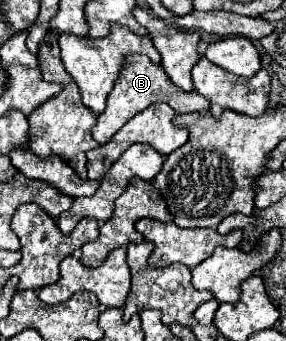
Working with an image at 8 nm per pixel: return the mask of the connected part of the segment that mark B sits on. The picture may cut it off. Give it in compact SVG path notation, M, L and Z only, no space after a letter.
M127 56L127 64L125 70L121 72L119 80L115 82L113 92L107 98L107 108L103 114L97 116L97 126L93 128L93 138L97 138L97 142L107 144L117 130L127 124L135 114L143 112L147 106L151 106L153 102L167 102L177 114L191 114L191 112L207 112L211 108L209 100L203 98L197 92L181 92L179 86L175 86L169 76L165 74L165 70L159 64L153 64L147 56Z

